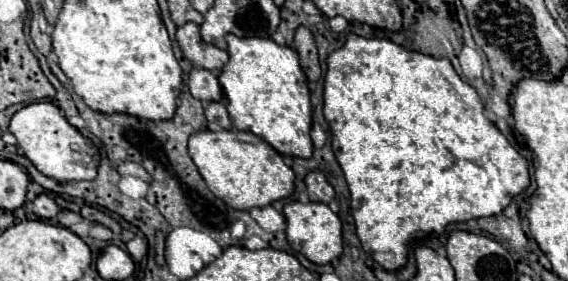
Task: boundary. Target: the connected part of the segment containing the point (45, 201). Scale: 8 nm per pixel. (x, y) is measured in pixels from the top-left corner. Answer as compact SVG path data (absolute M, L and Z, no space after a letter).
M47 193L37 195L37 199L31 203L31 209L33 209L33 213L35 213L39 219L45 219L45 221L57 217L57 213L59 213L57 203L55 203L53 197L47 195Z

